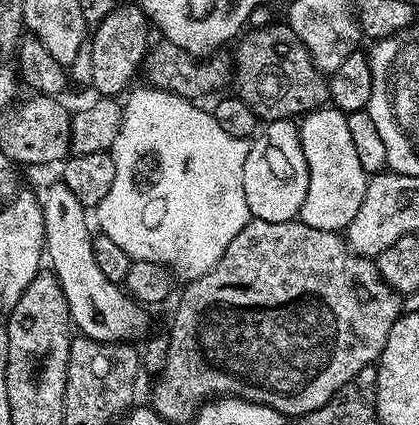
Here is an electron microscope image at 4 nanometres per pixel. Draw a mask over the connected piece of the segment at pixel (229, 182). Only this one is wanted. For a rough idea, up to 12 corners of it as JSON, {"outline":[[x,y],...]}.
{"outline":[[150,84],[98,229],[183,280],[252,219],[251,142]]}

